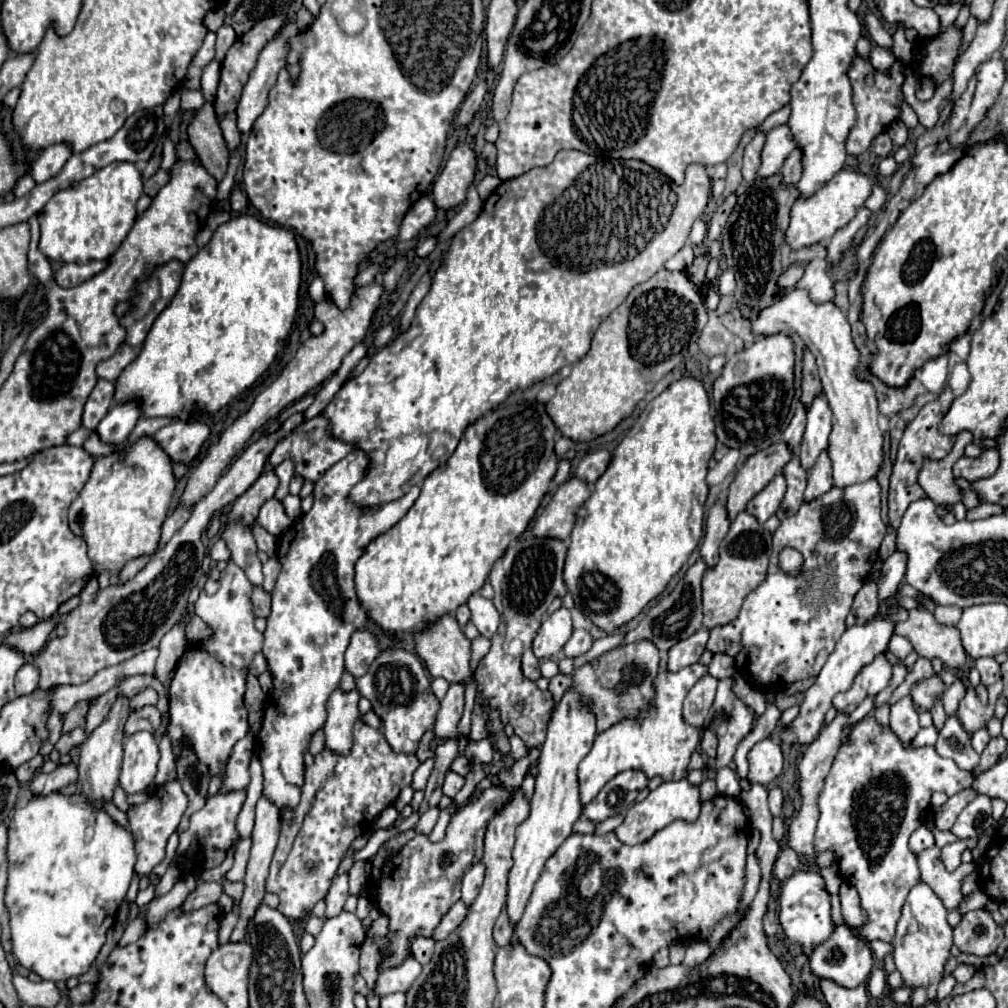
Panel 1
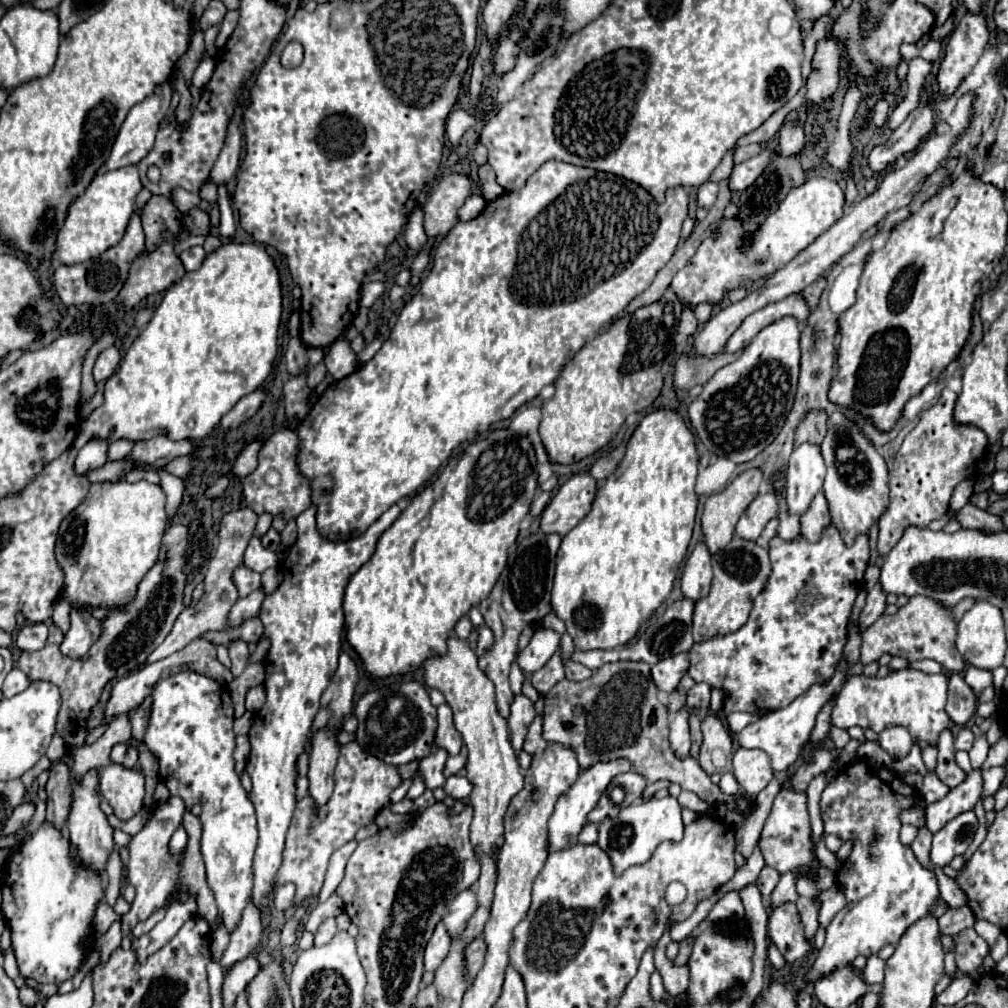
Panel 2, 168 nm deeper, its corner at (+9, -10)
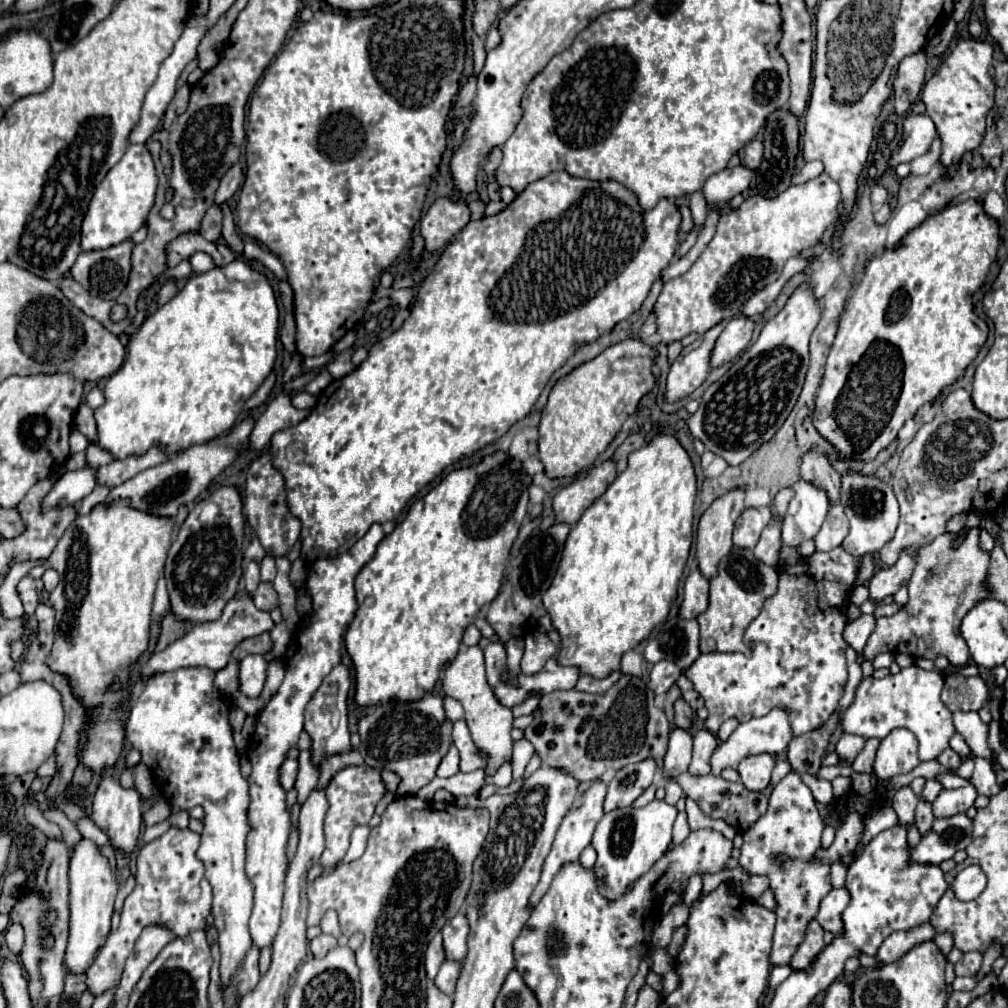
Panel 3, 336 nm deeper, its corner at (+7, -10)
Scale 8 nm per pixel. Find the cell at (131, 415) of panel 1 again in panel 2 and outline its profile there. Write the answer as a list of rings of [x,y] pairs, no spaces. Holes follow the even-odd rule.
[[[93,438],[89,440],[81,450],[75,460],[75,470],[77,474],[87,474],[93,468],[99,468],[107,462],[107,448],[109,440],[107,438]]]

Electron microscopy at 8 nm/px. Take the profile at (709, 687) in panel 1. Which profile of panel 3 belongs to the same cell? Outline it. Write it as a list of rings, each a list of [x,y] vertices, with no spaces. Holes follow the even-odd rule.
[[[675,728],[669,736],[669,748],[663,758],[663,776],[665,778],[675,778],[675,776],[687,772],[687,766],[691,762],[691,748],[693,748],[691,736],[685,730]]]

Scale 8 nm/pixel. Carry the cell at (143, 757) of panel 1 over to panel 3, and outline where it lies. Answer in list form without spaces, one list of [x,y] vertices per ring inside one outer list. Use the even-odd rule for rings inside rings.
[[[103,776],[97,794],[93,798],[93,812],[91,820],[95,826],[99,826],[103,832],[107,832],[111,846],[123,850],[125,854],[131,854],[137,850],[139,834],[141,834],[141,796],[137,790],[125,790],[113,776]]]

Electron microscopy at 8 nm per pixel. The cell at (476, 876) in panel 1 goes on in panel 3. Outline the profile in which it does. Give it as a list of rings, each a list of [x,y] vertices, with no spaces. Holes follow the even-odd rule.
[[[457,914],[449,926],[441,930],[443,934],[443,948],[445,948],[445,958],[453,962],[461,962],[467,954],[467,918],[465,914]]]

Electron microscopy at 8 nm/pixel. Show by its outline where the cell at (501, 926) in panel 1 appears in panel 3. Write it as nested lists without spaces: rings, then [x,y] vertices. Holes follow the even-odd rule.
[[[443,962],[439,974],[435,976],[435,986],[439,990],[443,990],[445,994],[453,994],[455,992],[455,982],[459,978],[459,970],[461,970],[459,962]]]

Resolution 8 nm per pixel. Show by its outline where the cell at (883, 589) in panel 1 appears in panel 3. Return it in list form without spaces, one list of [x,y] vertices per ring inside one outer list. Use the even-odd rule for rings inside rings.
[[[869,614],[869,616],[859,616],[857,620],[849,622],[845,626],[845,632],[843,632],[843,640],[859,654],[863,654],[863,648],[865,648],[865,642],[867,638],[871,636],[875,628],[875,618]]]

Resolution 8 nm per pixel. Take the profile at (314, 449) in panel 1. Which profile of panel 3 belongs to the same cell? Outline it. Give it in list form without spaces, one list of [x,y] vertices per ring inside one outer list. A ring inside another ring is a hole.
[[[265,452],[261,454],[247,472],[247,484],[245,484],[245,500],[243,500],[243,512],[247,516],[247,522],[255,530],[261,546],[265,548],[267,554],[273,558],[287,556],[293,548],[293,544],[299,540],[301,532],[301,522],[289,514],[287,502],[285,502],[285,482],[283,476],[273,468],[271,464],[271,454]]]

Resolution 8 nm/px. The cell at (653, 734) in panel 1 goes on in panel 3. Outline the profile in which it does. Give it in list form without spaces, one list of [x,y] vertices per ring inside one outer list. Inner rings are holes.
[[[595,782],[581,798],[579,798],[579,806],[573,808],[571,812],[567,812],[567,816],[563,818],[559,830],[557,830],[557,836],[555,836],[555,842],[553,842],[553,848],[543,864],[543,872],[541,872],[541,880],[539,884],[535,886],[535,892],[531,894],[531,902],[529,906],[535,908],[539,904],[539,900],[543,898],[543,894],[549,890],[551,886],[551,880],[553,876],[567,864],[567,862],[577,862],[581,852],[591,844],[591,838],[593,838],[593,832],[595,832],[595,826],[599,824],[599,820],[603,818],[603,800],[605,800],[605,790],[607,790],[607,784],[605,782]]]

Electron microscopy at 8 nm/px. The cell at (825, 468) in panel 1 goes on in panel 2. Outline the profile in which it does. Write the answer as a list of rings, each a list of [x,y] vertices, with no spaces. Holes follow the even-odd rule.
[[[817,494],[817,498],[813,498],[809,510],[801,516],[801,534],[809,542],[817,542],[823,528],[829,524],[831,524],[831,516],[829,516],[827,500],[823,494]]]

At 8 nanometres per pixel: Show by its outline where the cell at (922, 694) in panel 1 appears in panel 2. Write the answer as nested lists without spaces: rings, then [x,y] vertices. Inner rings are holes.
[[[913,668],[891,672],[887,678],[877,676],[865,676],[857,674],[851,676],[837,696],[833,710],[831,710],[831,722],[837,728],[873,728],[875,732],[881,732],[887,726],[901,724],[909,728],[913,738],[921,738],[921,748],[935,744],[937,736],[943,728],[951,728],[953,722],[945,714],[945,702],[947,702],[947,676],[945,674],[925,674]]]

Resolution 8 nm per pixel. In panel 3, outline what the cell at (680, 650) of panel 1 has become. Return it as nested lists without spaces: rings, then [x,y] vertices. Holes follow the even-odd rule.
[[[657,662],[651,670],[651,678],[649,678],[649,686],[655,694],[665,694],[675,680],[681,676],[679,666],[675,666],[675,662]]]

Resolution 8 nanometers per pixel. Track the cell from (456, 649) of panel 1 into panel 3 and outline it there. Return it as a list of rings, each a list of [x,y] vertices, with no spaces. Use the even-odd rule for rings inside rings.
[[[461,646],[457,658],[447,666],[443,676],[443,690],[447,696],[459,700],[465,708],[465,722],[471,730],[471,736],[481,752],[487,754],[487,774],[495,774],[495,770],[505,762],[511,760],[511,728],[513,728],[513,714],[509,708],[501,706],[495,698],[487,678],[485,678],[485,664],[483,664],[483,650],[479,646]]]

